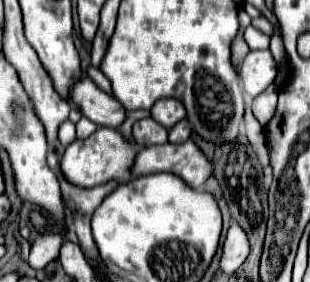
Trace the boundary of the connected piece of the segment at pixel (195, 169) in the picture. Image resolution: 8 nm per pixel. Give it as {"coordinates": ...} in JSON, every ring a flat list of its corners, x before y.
{"coordinates":[[186,140,184,144,168,142,138,152,132,174,142,176,156,172,172,172,194,190,202,190,204,182,214,174,214,166,194,140]]}

